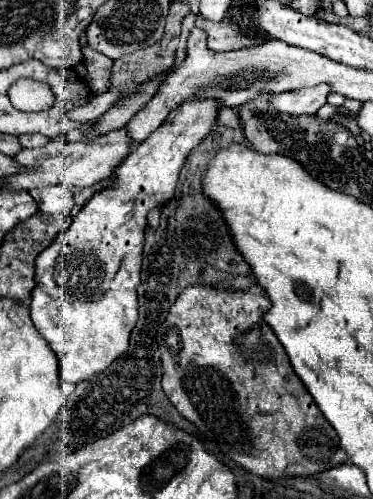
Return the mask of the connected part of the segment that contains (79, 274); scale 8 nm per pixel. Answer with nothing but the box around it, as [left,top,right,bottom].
[30,101,220,383]

